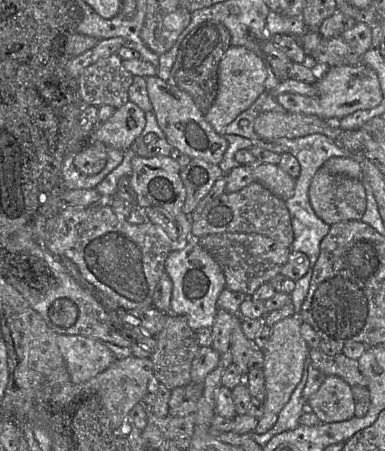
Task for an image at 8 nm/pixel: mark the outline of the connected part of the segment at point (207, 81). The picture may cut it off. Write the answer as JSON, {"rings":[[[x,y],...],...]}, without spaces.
{"rings":[[[207,21],[195,27],[179,47],[168,81],[187,92],[203,115],[208,112],[216,98],[218,66],[230,46],[229,31],[220,23]]]}

